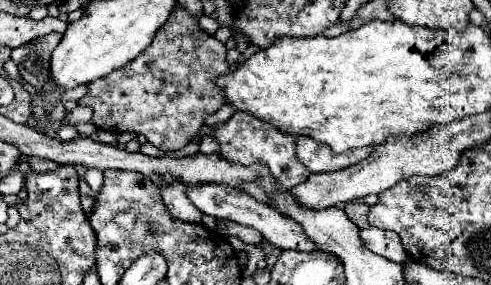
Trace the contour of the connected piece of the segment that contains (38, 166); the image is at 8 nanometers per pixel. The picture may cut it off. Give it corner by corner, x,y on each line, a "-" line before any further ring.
20,155
20,159
28,161
30,169
36,171
36,173
46,173
46,171
54,171
58,167
58,163
54,161
48,161
48,159
32,159
32,157
26,157
26,155

